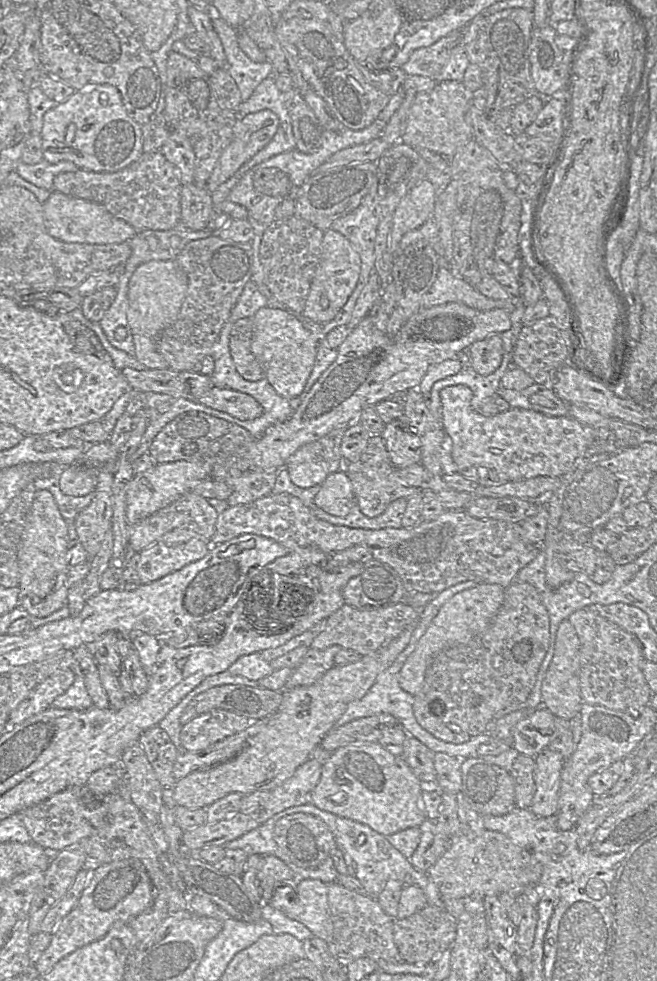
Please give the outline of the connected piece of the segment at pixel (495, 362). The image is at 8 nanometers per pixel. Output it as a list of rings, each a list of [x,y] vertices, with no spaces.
[[[492,334],[472,343],[466,352],[472,368],[480,375],[489,375],[501,365],[504,355],[502,338],[500,334]]]

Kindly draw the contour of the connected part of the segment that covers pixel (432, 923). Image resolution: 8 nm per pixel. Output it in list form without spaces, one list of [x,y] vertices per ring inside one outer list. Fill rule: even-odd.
[[[426,906],[403,919],[394,921],[394,942],[407,963],[429,963],[443,951],[450,949],[456,937],[457,921],[445,910]]]

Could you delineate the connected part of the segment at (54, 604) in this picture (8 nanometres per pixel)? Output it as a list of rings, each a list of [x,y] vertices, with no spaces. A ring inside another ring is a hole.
[[[37,490],[18,549],[19,604],[31,616],[43,618],[67,605],[68,528],[48,490]]]

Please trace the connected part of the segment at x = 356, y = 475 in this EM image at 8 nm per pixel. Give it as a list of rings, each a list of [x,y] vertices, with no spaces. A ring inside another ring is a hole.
[[[380,434],[371,435],[367,447],[359,460],[349,463],[346,473],[352,483],[356,501],[360,511],[367,517],[373,518],[382,514],[388,505],[398,498],[410,498],[423,491],[416,487],[403,485],[393,479],[393,469],[386,448],[386,443]]]

